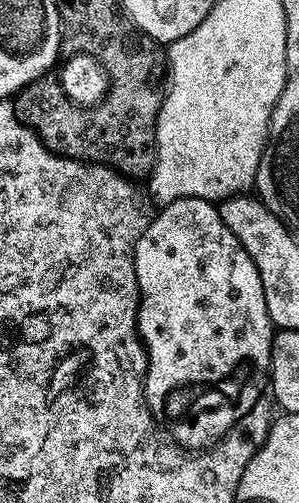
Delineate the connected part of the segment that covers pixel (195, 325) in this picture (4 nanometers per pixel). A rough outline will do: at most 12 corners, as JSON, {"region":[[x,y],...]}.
{"region":[[209,200],[134,247],[146,405],[202,450],[263,399],[264,286]]}

